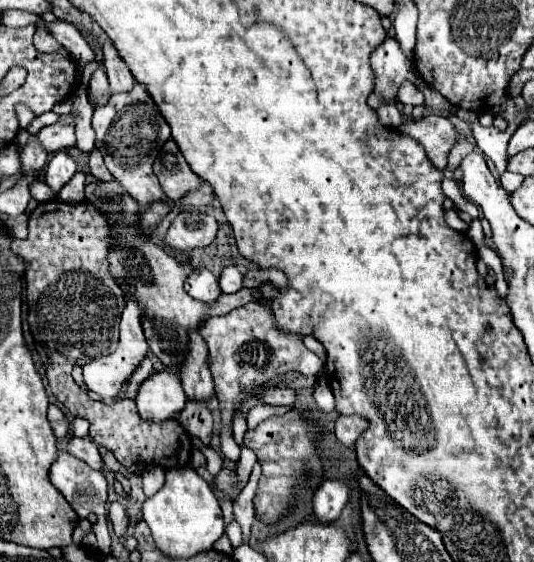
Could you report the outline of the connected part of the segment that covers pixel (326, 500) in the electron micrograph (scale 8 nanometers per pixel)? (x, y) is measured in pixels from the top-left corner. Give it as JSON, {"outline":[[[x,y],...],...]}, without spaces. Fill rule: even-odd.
{"outline":[[[326,479],[312,497],[312,511],[320,523],[332,523],[340,517],[344,505],[348,503],[350,487],[340,479]]]}

